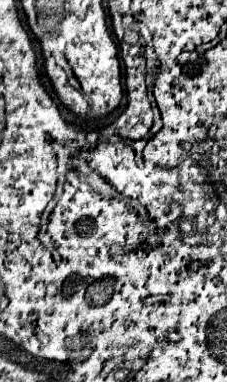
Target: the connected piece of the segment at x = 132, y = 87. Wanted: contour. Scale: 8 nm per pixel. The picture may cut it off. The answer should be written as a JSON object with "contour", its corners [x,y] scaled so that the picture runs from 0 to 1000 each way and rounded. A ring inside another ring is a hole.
{"contour":[[[542,147],[551,168],[551,225],[559,246],[648,246],[648,220],[639,217],[643,162],[617,147]]]}

